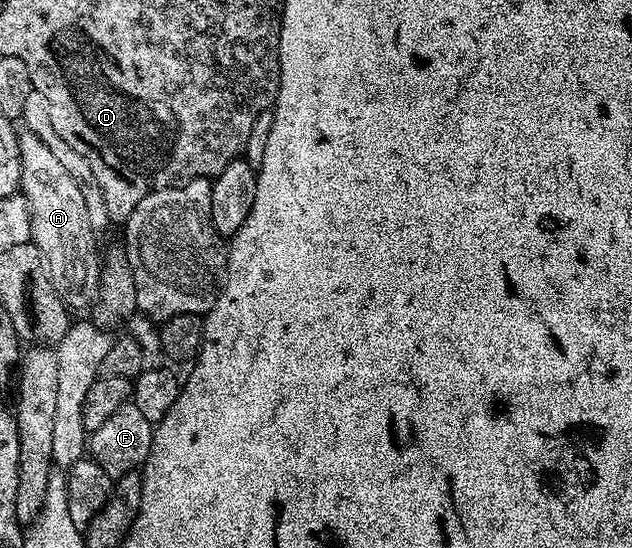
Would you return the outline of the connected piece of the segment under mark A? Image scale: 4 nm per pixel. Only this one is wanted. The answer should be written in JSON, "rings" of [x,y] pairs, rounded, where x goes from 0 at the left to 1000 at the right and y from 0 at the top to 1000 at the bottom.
{"rings":[[[46,239],[28,243],[28,266],[32,268],[32,297],[35,299],[33,358],[40,359],[47,380],[51,400],[51,422],[47,423],[51,443],[63,451],[63,458],[73,474],[73,493],[79,498],[79,515],[92,531],[92,540],[104,551],[112,566],[122,568],[134,557],[147,558],[155,547],[155,518],[158,516],[158,454],[155,462],[155,440],[152,423],[141,411],[139,380],[133,374],[130,345],[101,312],[101,303],[89,292],[89,283],[70,268],[70,261],[57,245]]]}

